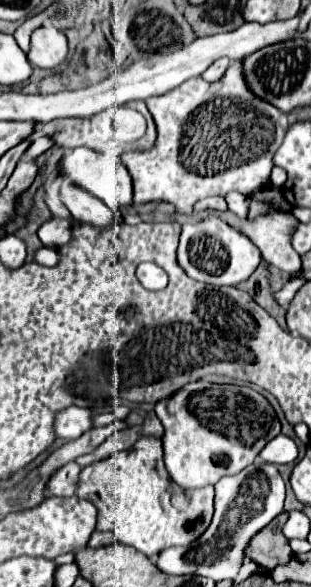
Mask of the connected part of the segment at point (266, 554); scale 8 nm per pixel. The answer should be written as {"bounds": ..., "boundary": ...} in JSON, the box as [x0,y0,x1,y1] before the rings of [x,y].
{"bounds":[247,513,293,571],"boundary":[[[281,513],[269,527],[265,527],[265,531],[257,533],[257,537],[253,537],[253,543],[249,545],[247,557],[267,571],[273,571],[277,565],[287,565],[293,557],[289,539],[281,529],[277,529],[277,523],[281,527],[287,519],[289,513]]]}

